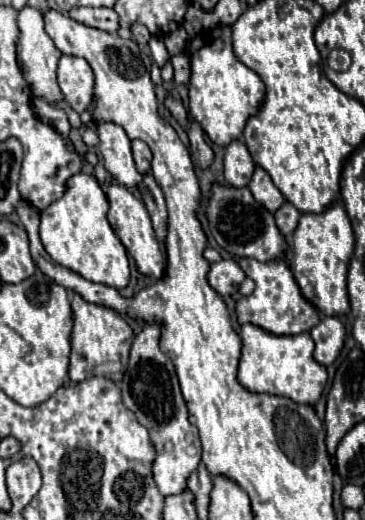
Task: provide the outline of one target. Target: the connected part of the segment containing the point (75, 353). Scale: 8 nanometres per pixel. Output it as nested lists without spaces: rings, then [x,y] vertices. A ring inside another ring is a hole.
[[[71,294],[73,308],[73,334],[71,334],[71,368],[69,378],[73,382],[83,382],[89,376],[105,376],[113,382],[121,382],[131,350],[131,342],[135,338],[127,320],[111,308],[97,306],[85,302],[79,294]]]

